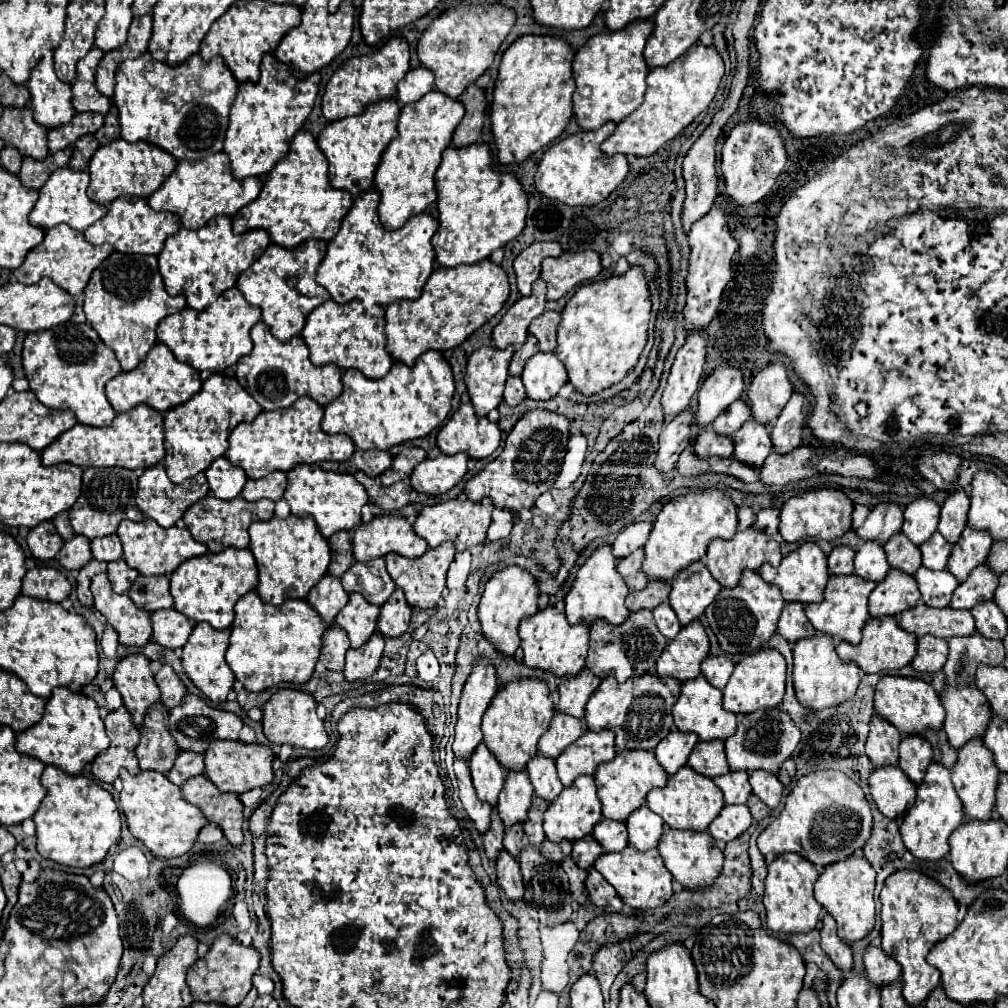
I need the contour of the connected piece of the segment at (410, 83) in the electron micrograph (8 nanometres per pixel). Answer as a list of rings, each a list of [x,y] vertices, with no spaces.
[[[424,67],[412,69],[398,83],[398,101],[402,105],[418,101],[420,97],[424,97],[432,89],[434,89],[434,75],[428,69],[424,69]]]

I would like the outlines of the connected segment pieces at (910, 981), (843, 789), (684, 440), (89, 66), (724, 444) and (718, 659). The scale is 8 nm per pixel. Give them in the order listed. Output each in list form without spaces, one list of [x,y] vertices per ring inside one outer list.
[[[900,869],[900,871],[892,873],[886,879],[886,887],[880,893],[880,901],[882,901],[882,949],[888,951],[890,955],[894,955],[898,959],[898,963],[902,965],[902,981],[904,981],[902,995],[904,995],[904,999],[910,1005],[922,1005],[924,999],[930,995],[930,991],[940,983],[940,973],[926,961],[926,955],[930,953],[930,947],[936,941],[944,939],[946,935],[950,935],[956,929],[958,903],[956,903],[952,891],[946,889],[942,883],[938,883],[936,879],[932,879],[920,871],[912,871],[912,869]]]
[[[814,771],[796,781],[780,815],[758,835],[758,849],[770,861],[778,853],[794,851],[818,867],[838,861],[864,847],[872,831],[872,813],[864,791],[840,771]]]
[[[686,407],[670,423],[664,425],[664,429],[660,433],[660,449],[658,449],[658,457],[656,457],[656,465],[662,473],[670,471],[676,465],[680,453],[692,443],[694,417],[696,417],[694,409]]]
[[[92,47],[88,55],[82,61],[78,61],[76,79],[72,83],[72,105],[78,113],[94,111],[94,113],[106,115],[110,109],[110,99],[102,95],[94,85],[94,73],[102,55],[104,55],[102,49]]]
[[[712,429],[702,431],[696,437],[694,443],[694,451],[700,453],[700,457],[710,457],[710,455],[720,455],[720,457],[730,457],[732,455],[732,437],[724,437],[724,435],[716,435],[712,433]]]
[[[708,655],[702,661],[702,673],[718,689],[726,687],[726,681],[730,679],[732,669],[734,669],[734,663],[726,655]]]

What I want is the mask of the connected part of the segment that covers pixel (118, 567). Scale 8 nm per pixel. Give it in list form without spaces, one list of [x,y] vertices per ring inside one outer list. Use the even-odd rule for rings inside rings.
[[[118,559],[118,561],[108,563],[108,577],[116,593],[126,593],[130,585],[134,583],[134,579],[138,577],[138,571],[128,567],[124,559]]]

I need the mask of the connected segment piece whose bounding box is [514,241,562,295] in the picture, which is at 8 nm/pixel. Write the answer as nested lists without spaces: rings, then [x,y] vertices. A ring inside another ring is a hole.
[[[536,241],[514,259],[516,281],[518,281],[518,289],[522,295],[530,295],[532,283],[540,277],[542,259],[558,257],[560,253],[562,253],[562,247],[558,241]]]

